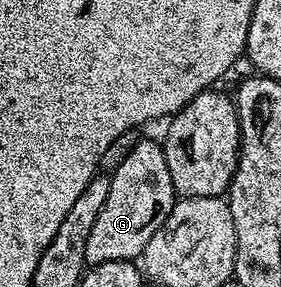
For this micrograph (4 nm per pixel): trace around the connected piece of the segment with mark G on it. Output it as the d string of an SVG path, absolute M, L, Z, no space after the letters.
M137 140L130 155L126 155L126 159L122 159L122 163L110 175L110 195L106 195L106 203L97 221L94 222L94 228L90 231L90 239L86 239L85 266L91 267L111 261L136 261L143 254L146 243L150 243L154 231L158 231L158 227L166 223L177 200L178 194L170 179L170 167L166 167L163 144L159 140Z

